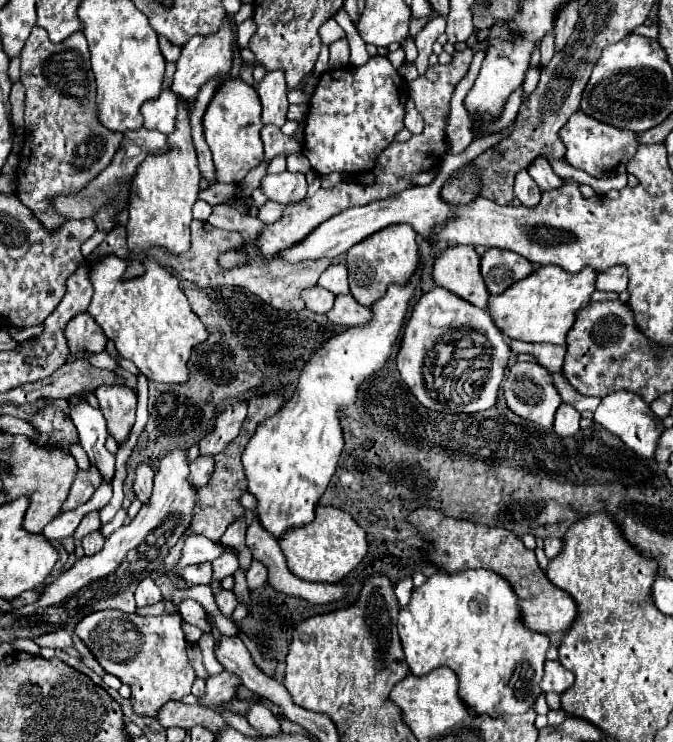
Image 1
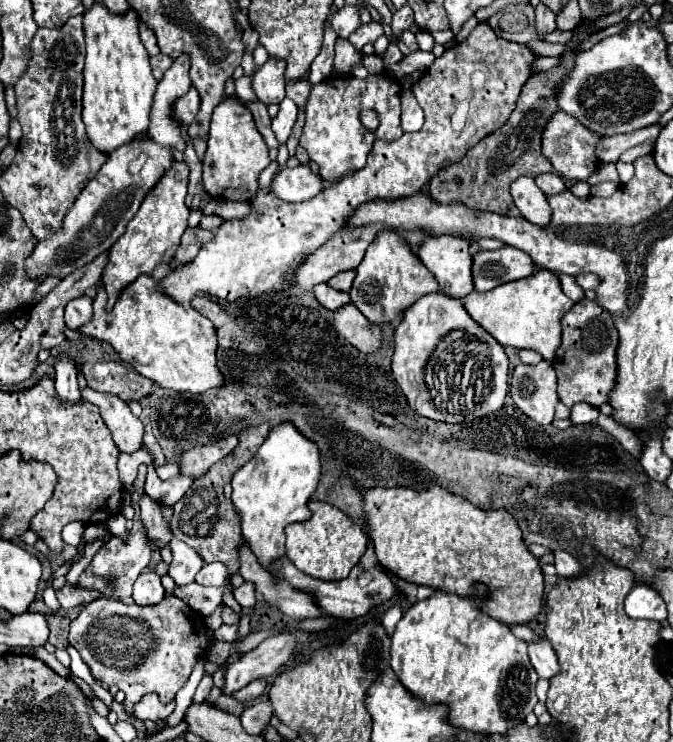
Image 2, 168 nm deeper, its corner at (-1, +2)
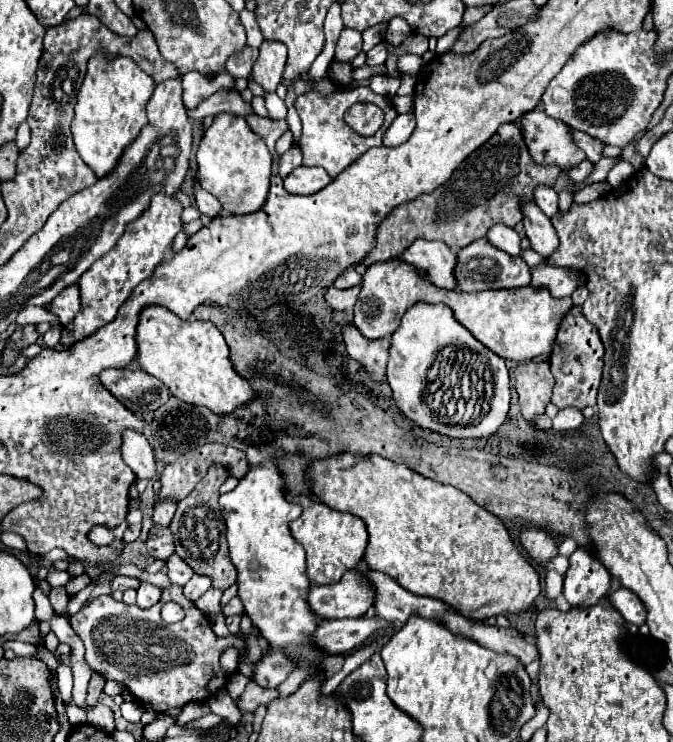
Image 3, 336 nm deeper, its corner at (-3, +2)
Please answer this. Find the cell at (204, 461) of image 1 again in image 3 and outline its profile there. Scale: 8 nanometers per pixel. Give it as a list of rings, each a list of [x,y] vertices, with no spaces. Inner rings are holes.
[[[162,499],[160,503],[156,503],[154,505],[154,523],[158,523],[158,525],[170,525],[170,521],[172,521],[172,517],[174,517],[174,513],[176,513],[176,501],[174,499]]]

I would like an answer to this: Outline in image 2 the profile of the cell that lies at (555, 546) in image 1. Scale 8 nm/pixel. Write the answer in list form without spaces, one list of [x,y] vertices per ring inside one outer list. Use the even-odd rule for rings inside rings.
[[[558,549],[558,551],[554,551],[554,559],[556,559],[554,567],[556,567],[556,571],[558,571],[560,577],[572,579],[572,577],[582,575],[582,565],[578,563],[578,559],[574,555]]]

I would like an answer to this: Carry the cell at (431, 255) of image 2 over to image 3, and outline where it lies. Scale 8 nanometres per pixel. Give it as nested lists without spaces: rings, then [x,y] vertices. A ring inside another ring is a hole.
[[[416,239],[400,257],[402,261],[418,267],[424,277],[428,277],[436,287],[456,289],[456,259],[458,253],[452,251],[446,243]]]

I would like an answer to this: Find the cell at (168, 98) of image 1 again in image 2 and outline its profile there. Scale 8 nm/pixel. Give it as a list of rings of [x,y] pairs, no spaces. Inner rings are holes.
[[[190,87],[190,91],[178,99],[178,103],[174,105],[174,117],[184,125],[188,127],[194,119],[196,119],[196,113],[200,109],[200,97],[198,97],[198,91],[194,87]]]

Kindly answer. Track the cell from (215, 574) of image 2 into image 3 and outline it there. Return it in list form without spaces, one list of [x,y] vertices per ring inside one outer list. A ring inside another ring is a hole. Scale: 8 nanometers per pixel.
[[[194,575],[190,579],[188,585],[184,585],[184,595],[190,599],[190,601],[196,601],[198,597],[202,597],[208,589],[212,587],[212,579],[208,579],[208,575]]]

